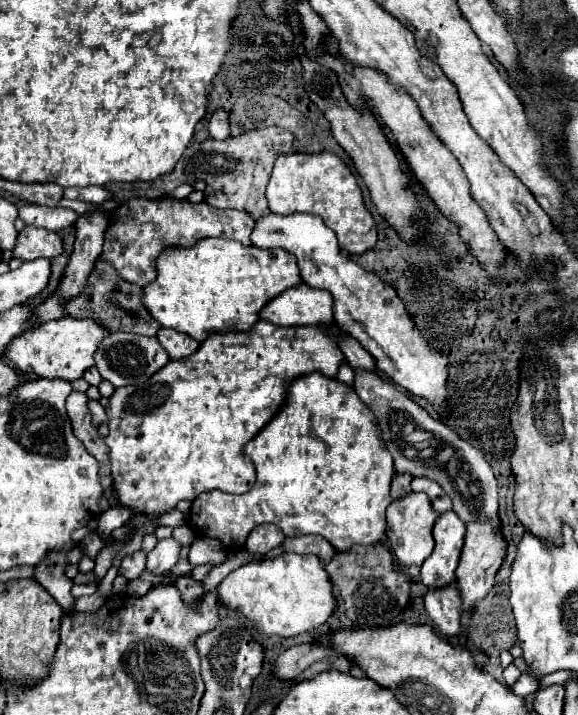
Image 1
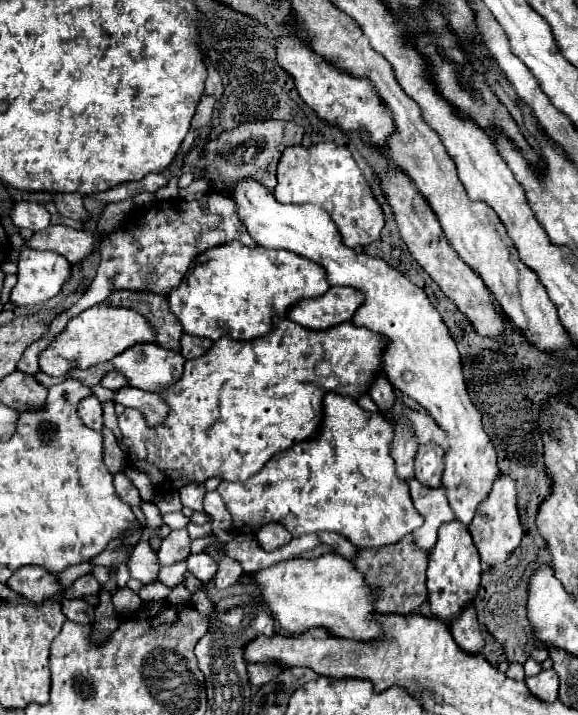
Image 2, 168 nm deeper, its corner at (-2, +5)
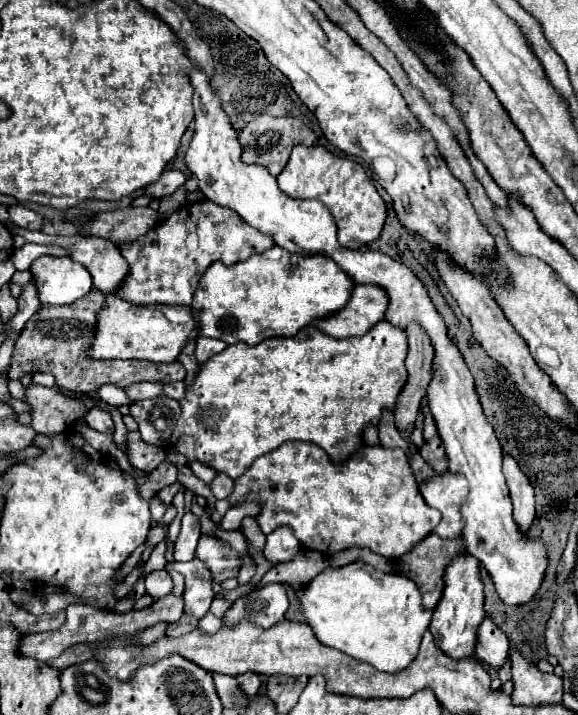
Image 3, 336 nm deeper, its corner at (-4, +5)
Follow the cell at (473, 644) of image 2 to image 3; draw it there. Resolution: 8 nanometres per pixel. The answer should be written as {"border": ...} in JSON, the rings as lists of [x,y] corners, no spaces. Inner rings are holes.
{"border":[[[486,616],[478,626],[478,640],[474,646],[474,656],[482,662],[488,662],[492,668],[500,668],[508,656],[508,638],[506,634]]]}

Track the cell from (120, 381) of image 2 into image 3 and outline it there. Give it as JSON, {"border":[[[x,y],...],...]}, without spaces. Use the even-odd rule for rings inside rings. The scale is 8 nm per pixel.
{"border":[[[134,382],[124,388],[126,396],[130,400],[144,400],[144,398],[156,398],[160,396],[160,382]]]}

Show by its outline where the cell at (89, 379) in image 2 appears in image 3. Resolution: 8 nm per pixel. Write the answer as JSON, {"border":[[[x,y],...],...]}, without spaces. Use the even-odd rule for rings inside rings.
{"border":[[[90,292],[70,306],[42,306],[32,320],[24,326],[12,354],[8,378],[18,380],[26,372],[50,372],[56,378],[56,386],[72,392],[94,392],[102,384],[116,384],[126,388],[136,380],[184,380],[186,372],[180,362],[152,364],[144,360],[88,360],[84,352],[92,344],[92,328],[96,328],[96,308],[104,304],[102,292]]]}

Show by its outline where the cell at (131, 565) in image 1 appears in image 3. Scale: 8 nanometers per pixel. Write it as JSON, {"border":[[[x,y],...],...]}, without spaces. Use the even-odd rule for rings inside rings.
{"border":[[[154,570],[144,576],[146,580],[146,592],[152,598],[164,598],[172,590],[172,580],[168,570]]]}

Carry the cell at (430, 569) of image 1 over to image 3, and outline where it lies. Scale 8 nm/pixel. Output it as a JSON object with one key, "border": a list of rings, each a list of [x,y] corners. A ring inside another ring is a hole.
{"border":[[[456,554],[452,562],[444,570],[444,592],[438,606],[432,612],[430,632],[442,648],[452,658],[470,658],[474,656],[476,630],[480,620],[484,618],[484,592],[480,580],[480,562],[470,554]]]}

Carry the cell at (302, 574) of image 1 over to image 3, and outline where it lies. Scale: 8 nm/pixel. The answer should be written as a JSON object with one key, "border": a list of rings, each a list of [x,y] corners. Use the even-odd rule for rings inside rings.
{"border":[[[360,560],[340,566],[340,568],[328,566],[302,588],[294,588],[294,594],[302,608],[304,622],[312,626],[316,638],[324,646],[342,650],[348,656],[374,664],[382,672],[398,672],[416,658],[422,634],[426,632],[430,618],[432,618],[432,612],[422,608],[420,592],[412,580],[408,580],[404,576],[380,572]]]}

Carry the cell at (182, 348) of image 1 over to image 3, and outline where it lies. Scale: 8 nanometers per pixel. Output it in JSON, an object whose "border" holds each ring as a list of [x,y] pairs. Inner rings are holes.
{"border":[[[200,336],[200,338],[196,340],[194,356],[196,356],[196,360],[202,364],[202,362],[206,362],[210,356],[222,352],[224,348],[226,348],[226,344],[222,344],[220,340],[214,340],[214,338],[202,338],[202,336]]]}

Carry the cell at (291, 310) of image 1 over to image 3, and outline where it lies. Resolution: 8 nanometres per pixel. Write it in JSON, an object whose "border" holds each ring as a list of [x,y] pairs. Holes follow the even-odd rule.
{"border":[[[360,284],[354,286],[348,304],[342,310],[330,314],[328,318],[314,320],[312,326],[332,338],[362,336],[362,332],[368,332],[370,324],[376,324],[384,318],[386,306],[388,296],[382,288],[372,284]]]}

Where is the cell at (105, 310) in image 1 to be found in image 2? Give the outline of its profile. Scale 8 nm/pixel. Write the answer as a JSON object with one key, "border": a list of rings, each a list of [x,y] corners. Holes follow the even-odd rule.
{"border":[[[114,292],[110,296],[110,302],[114,306],[132,308],[148,318],[148,322],[154,326],[156,342],[172,352],[180,352],[180,338],[184,334],[182,324],[178,324],[178,318],[170,312],[170,304],[166,296],[152,294],[152,292]]]}

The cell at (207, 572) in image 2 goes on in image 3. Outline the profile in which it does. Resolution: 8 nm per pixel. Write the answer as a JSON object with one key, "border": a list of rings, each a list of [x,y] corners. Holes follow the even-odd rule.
{"border":[[[192,558],[188,562],[174,562],[172,568],[178,570],[186,578],[186,590],[182,596],[184,612],[192,614],[196,618],[202,618],[208,612],[210,602],[214,600],[214,592],[210,586],[212,572],[198,558]]]}

